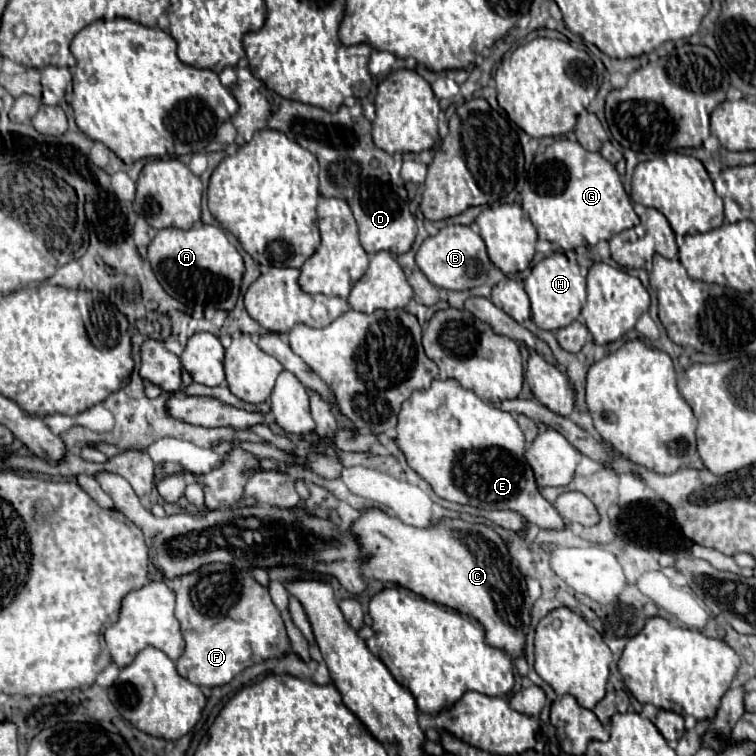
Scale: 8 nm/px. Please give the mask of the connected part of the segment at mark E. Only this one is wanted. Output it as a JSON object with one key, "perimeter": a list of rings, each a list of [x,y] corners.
{"perimeter":[[[435,379],[429,389],[415,391],[401,405],[401,411],[397,415],[395,441],[403,451],[409,467],[417,471],[439,497],[479,509],[513,509],[541,529],[565,527],[563,517],[553,509],[549,501],[541,497],[533,471],[527,467],[527,461],[523,457],[525,437],[517,421],[511,417],[511,413],[501,411],[497,405],[481,401],[471,389],[461,387],[455,379]]]}

